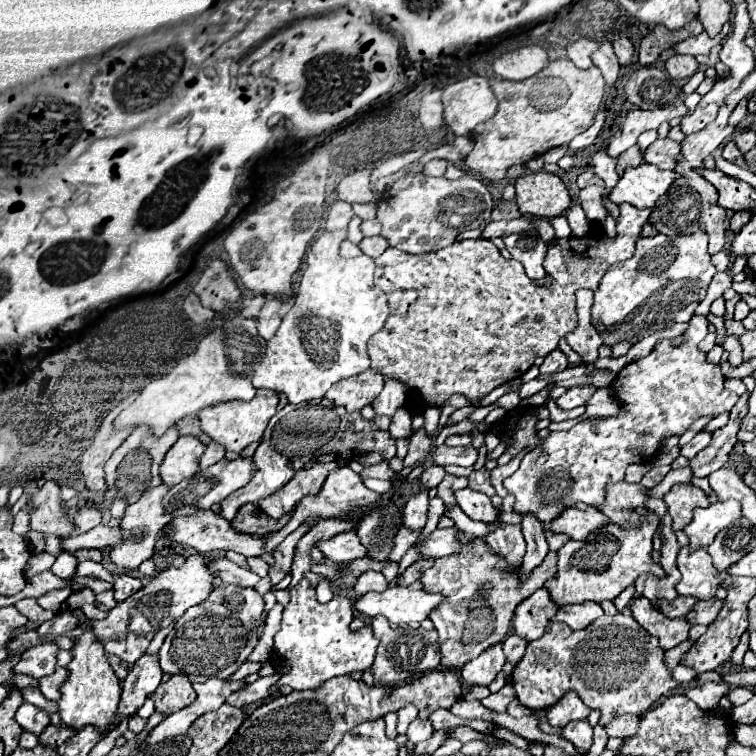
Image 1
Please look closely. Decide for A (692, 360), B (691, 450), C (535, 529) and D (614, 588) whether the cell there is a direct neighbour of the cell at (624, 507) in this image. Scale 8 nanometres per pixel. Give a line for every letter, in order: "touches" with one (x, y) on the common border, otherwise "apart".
A: touches (604, 491)
B: apart
C: apart
D: touches (629, 526)

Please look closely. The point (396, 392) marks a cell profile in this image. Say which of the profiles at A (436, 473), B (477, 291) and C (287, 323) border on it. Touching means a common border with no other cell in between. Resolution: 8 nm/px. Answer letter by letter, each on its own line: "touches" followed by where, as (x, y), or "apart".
A: apart
B: touches (398, 380)
C: apart

